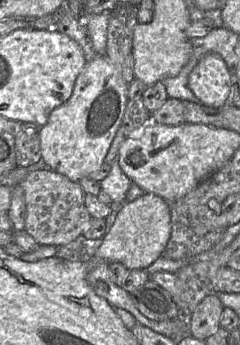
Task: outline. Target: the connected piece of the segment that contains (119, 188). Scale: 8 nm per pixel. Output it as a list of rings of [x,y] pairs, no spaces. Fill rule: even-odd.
[[[119,128],[104,159],[104,163],[111,165],[110,172],[99,182],[101,190],[109,194],[113,201],[110,205],[112,212],[107,218],[105,218],[106,232],[114,224],[120,208],[125,202],[127,202],[126,193],[132,184],[130,178],[122,171],[117,157],[119,148],[125,139],[126,138],[122,135],[122,131]]]

